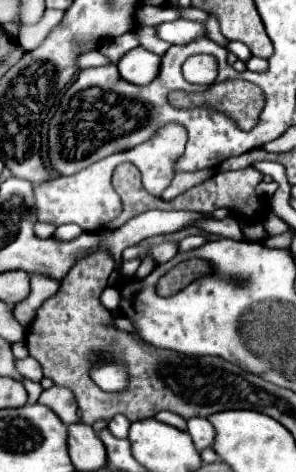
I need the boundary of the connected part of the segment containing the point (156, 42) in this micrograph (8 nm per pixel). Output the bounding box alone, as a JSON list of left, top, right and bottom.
[134,26,170,56]

